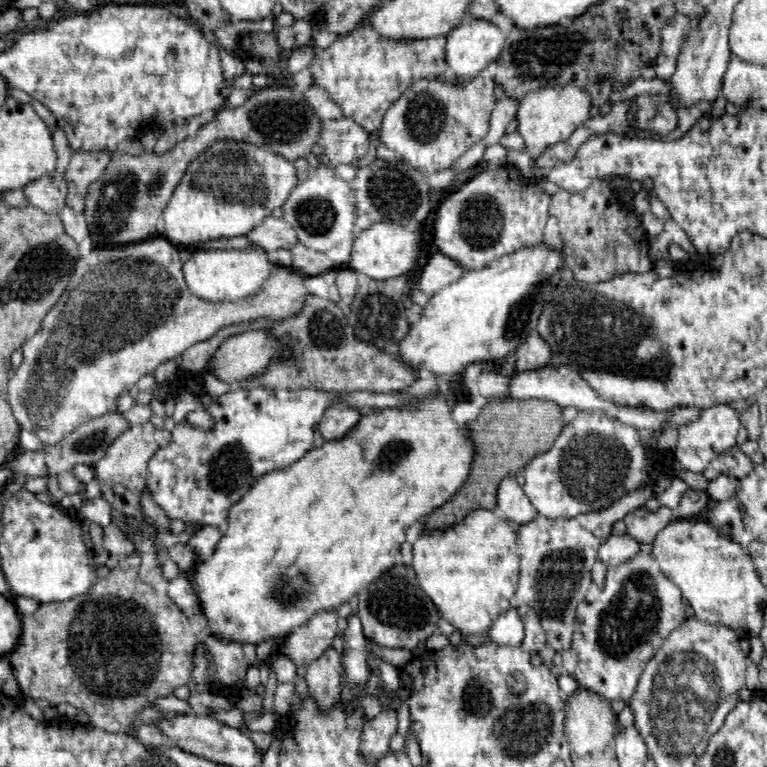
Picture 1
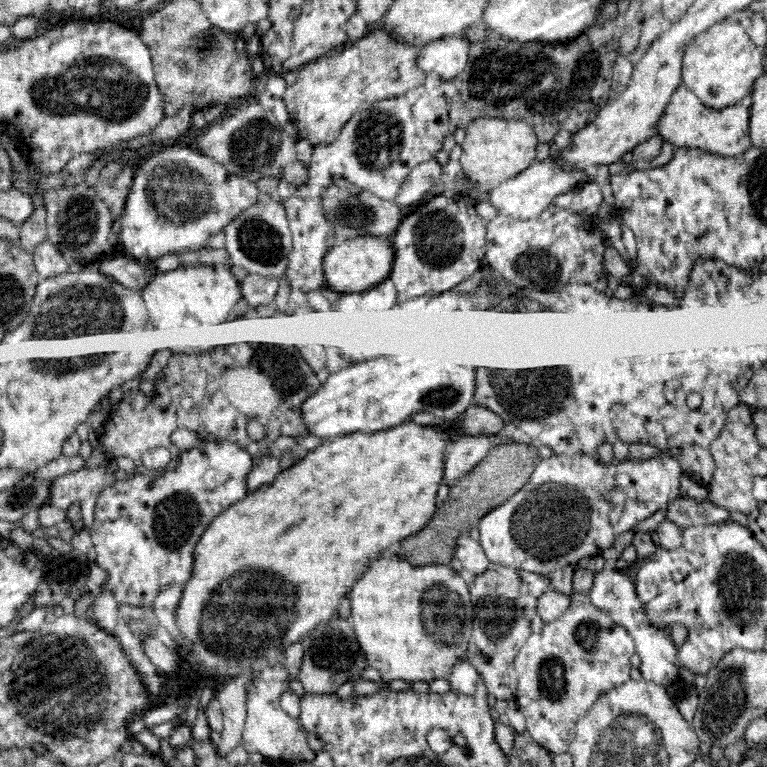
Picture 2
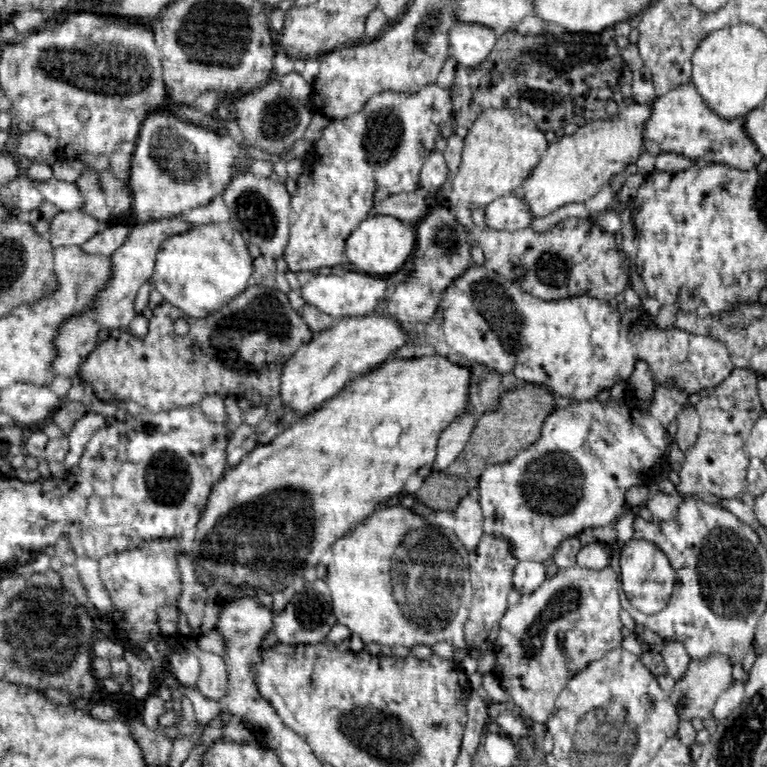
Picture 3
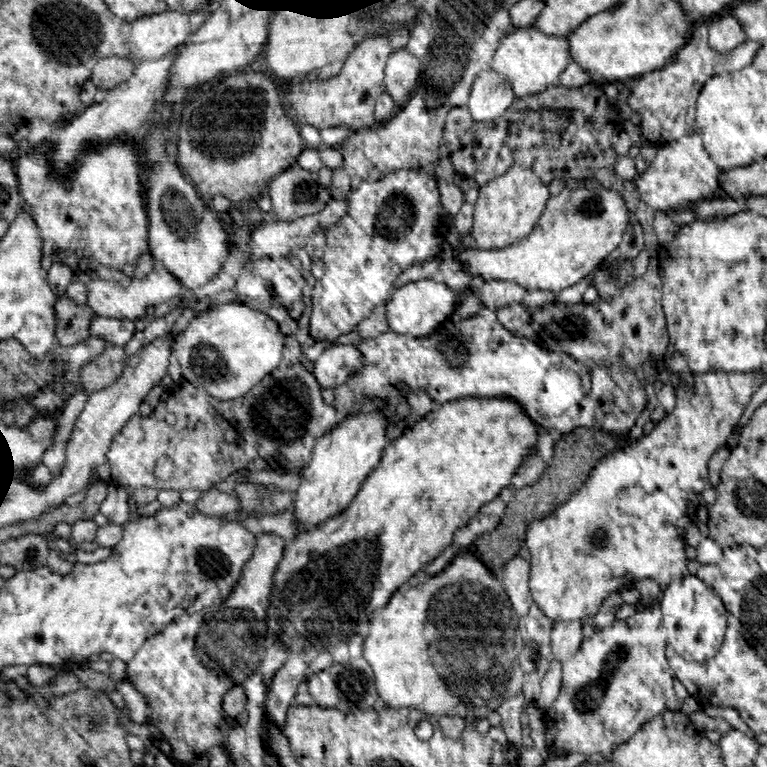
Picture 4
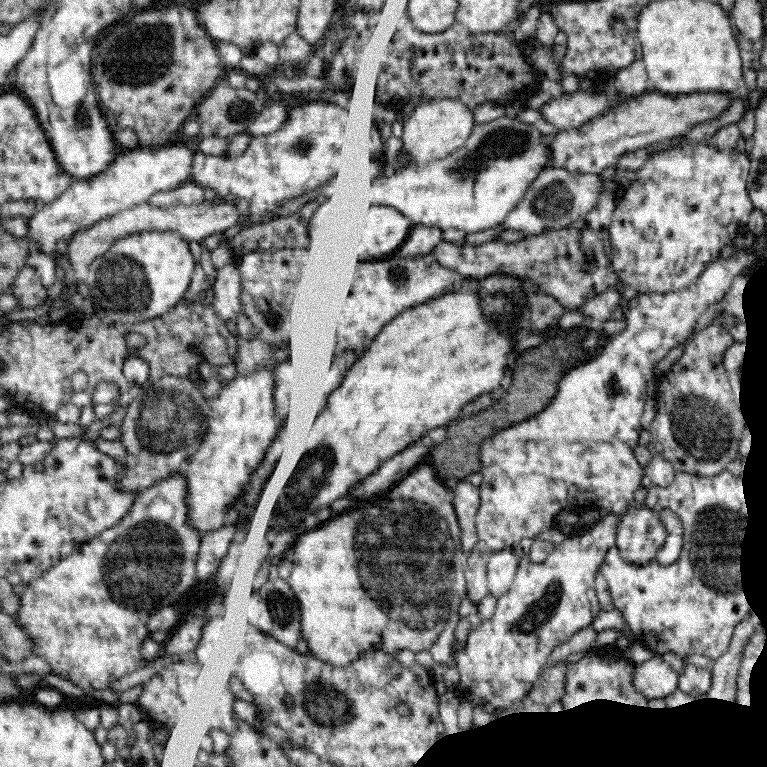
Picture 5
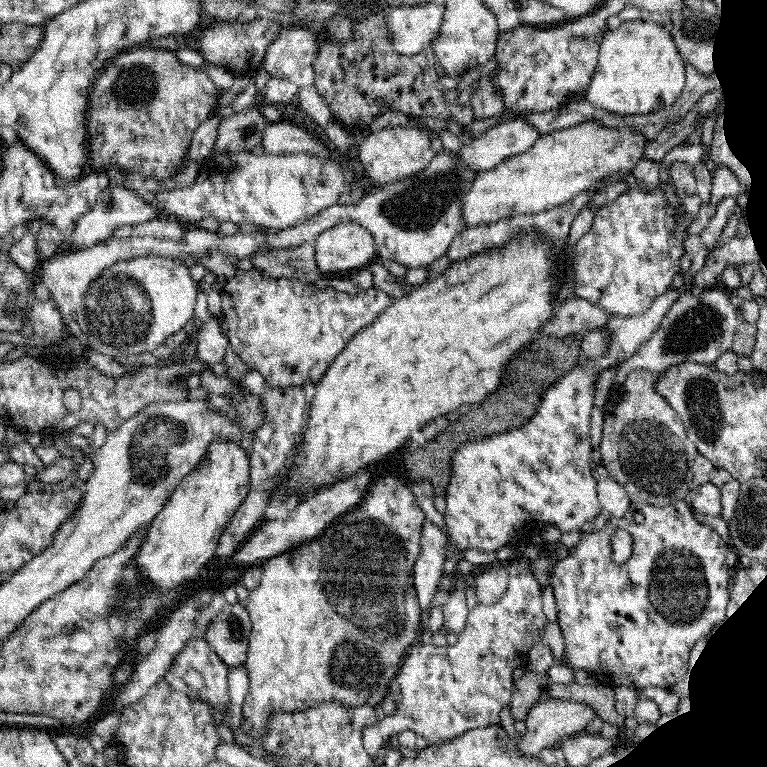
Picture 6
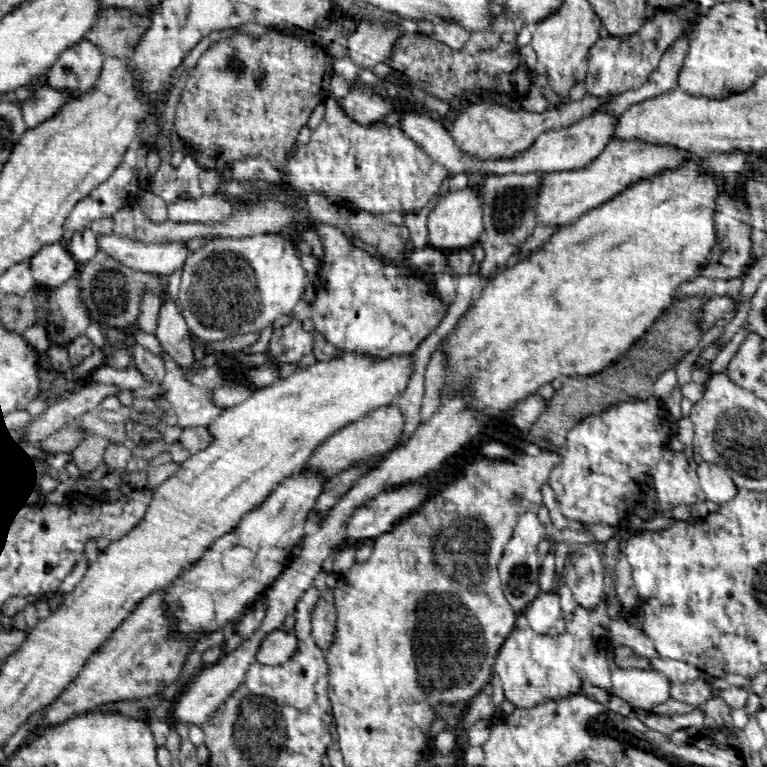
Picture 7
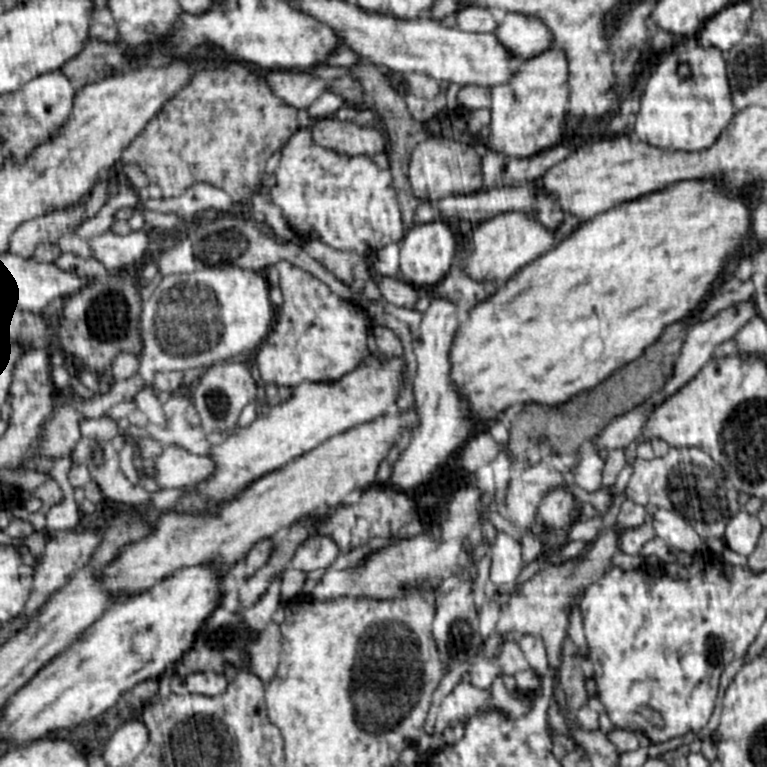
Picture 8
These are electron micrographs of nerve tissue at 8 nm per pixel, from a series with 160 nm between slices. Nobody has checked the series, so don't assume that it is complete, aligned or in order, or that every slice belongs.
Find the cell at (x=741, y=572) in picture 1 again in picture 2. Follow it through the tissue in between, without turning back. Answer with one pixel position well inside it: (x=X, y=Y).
(x=612, y=594)

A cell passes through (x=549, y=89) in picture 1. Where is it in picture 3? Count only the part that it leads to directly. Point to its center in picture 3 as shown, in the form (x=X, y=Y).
(x=503, y=147)

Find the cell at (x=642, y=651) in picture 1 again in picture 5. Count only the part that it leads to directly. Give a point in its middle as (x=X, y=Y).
(x=551, y=600)

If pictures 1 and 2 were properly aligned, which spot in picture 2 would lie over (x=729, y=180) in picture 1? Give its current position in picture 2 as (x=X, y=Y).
(x=687, y=203)

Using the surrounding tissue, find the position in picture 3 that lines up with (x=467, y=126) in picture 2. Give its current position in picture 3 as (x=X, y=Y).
(x=482, y=119)

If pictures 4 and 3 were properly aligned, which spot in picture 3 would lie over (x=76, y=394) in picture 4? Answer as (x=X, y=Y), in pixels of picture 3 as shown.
(x=45, y=302)

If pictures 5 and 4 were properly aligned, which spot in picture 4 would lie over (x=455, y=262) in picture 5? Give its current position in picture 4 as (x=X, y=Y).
(x=512, y=338)

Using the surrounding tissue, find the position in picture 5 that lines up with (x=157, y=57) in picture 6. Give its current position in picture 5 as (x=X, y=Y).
(x=164, y=30)

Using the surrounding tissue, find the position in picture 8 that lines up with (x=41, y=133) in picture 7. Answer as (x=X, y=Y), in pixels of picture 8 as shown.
(x=4, y=158)

